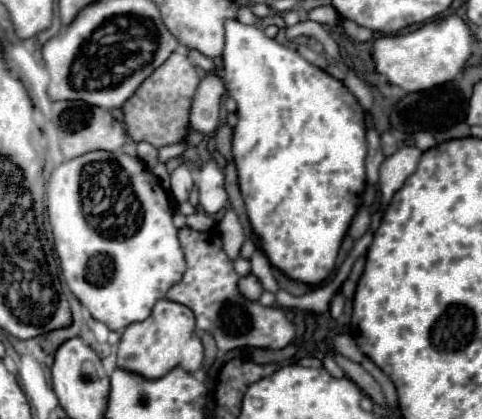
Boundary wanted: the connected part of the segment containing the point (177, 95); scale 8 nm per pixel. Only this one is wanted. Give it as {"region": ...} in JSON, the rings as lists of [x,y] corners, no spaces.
{"region":[[[174,51],[162,67],[158,67],[140,87],[138,91],[124,103],[124,123],[128,135],[140,143],[148,141],[154,147],[164,147],[172,143],[184,141],[190,129],[190,107],[196,93],[200,77],[194,65],[188,61],[186,53]]]}

